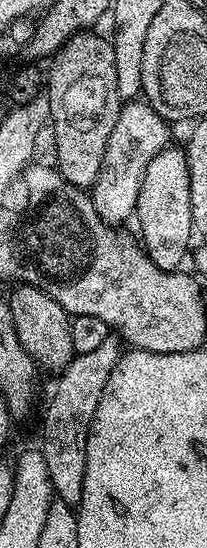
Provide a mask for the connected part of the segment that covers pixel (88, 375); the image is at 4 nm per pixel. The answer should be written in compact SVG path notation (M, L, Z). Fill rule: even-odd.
M111 336L99 344L92 352L83 352L74 356L69 365L60 371L57 387L53 390L53 395L49 398L49 403L45 406L45 423L41 426L41 443L39 449L46 460L47 472L49 473L52 493L58 499L65 502L70 507L76 507L81 500L83 492L83 476L87 468L87 436L89 435L89 426L93 423L95 408L99 408L99 400L103 396L103 388L115 368L115 364L121 359L123 346L116 337Z

